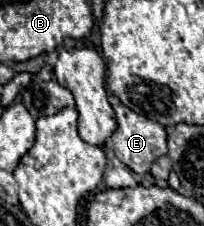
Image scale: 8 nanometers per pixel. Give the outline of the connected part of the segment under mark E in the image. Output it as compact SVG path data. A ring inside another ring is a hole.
M112 96L112 106L114 106L114 112L116 112L116 118L118 118L118 128L116 132L112 134L112 142L114 142L114 154L118 156L118 160L122 160L130 170L134 170L136 174L146 174L152 166L152 162L158 158L158 156L164 156L168 150L166 150L166 130L164 126L160 126L158 122L146 118L146 116L140 116L136 112L132 112L128 106L124 106L118 98Z

